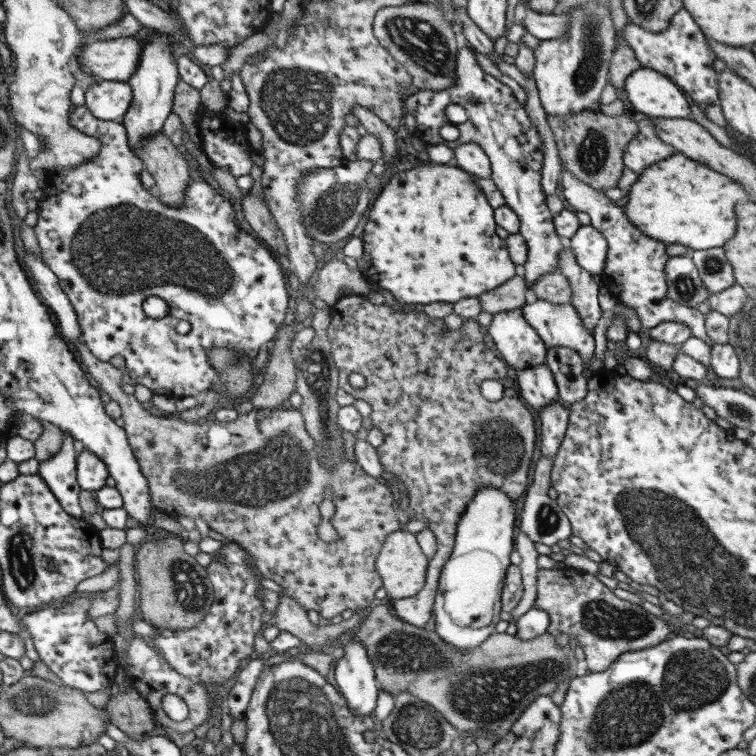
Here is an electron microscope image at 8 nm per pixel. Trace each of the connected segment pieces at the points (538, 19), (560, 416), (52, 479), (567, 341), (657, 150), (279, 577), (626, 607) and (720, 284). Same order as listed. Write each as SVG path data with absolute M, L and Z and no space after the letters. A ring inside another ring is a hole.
M529 8L521 20L521 26L526 32L535 36L540 41L560 37L565 31L570 18L568 11L562 14L541 14Z
M553 402L543 407L539 413L539 428L541 436L540 454L541 458L553 458L557 454L566 432L568 410L561 402Z
M61 431L63 441L61 449L55 457L39 462L37 475L43 479L47 489L58 500L60 507L71 516L80 517L82 510L77 503L77 495L80 487L76 482L75 472L75 450L73 450L73 439L67 433Z
M537 299L533 303L523 304L520 308L523 318L530 327L535 330L538 337L543 341L545 348L553 348L554 346L566 346L572 348L580 357L583 363L584 378L589 378L593 373L589 367L593 353L593 337L583 326L579 315L571 304L551 304L546 300Z
M636 117L637 134L624 148L622 161L625 168L639 174L654 162L671 156L676 150L665 144L657 135L651 118Z
M82 340L76 342L74 352L75 355L79 356L79 360L81 360L81 364L83 364L85 370L87 370L87 374L95 380L97 388L105 392L110 400L117 403L120 407L123 431L126 435L129 447L133 452L133 456L136 457L141 475L147 480L150 503L153 507L175 518L185 516L193 520L201 516L203 520L205 520L208 528L224 536L225 542L237 542L237 546L241 546L241 548L251 556L251 560L253 560L261 577L267 578L267 580L273 580L275 584L278 584L283 589L284 594L295 599L299 606L302 606L305 610L314 610L321 618L329 620L333 618L333 616L339 615L340 612L343 612L345 609L355 611L356 609L370 606L371 602L373 602L373 598L375 598L375 590L383 586L382 580L374 565L377 554L379 554L379 550L381 550L381 546L385 538L387 538L386 536L400 528L399 520L395 514L395 501L388 488L381 483L378 484L375 478L365 474L365 472L359 468L356 460L351 462L351 460L344 458L344 451L341 453L340 462L334 463L335 465L328 470L322 468L319 465L321 462L318 462L318 458L315 456L315 452L313 452L315 442L311 440L307 432L305 432L303 420L297 408L290 406L277 409L253 408L250 412L247 412L247 414L238 415L233 422L223 423L217 423L212 419L209 419L208 422L203 422L203 424L187 423L175 417L167 418L166 415L157 418L157 416L153 416L149 408L148 411L146 411L146 407L137 402L137 399L133 395L128 395L123 392L121 383L125 380L125 376L118 368L115 368L108 362L98 361L97 358L89 352L89 349L83 344ZM325 490L331 490L332 506L334 507L331 523L337 533L337 539L328 544L319 540L315 533L319 520L321 520L317 506L323 502Z
M564 566L551 570L537 569L536 595L532 608L538 608L547 613L546 632L551 636L567 634L569 638L577 640L576 646L581 647L589 673L603 672L620 654L655 646L663 642L669 634L667 624L663 620L645 611L639 605L615 597L611 593L611 589L605 587L592 573L580 572L576 569L571 570Z
M722 246L692 250L689 257L694 262L698 278L709 295L721 292L734 283L732 268L725 258Z

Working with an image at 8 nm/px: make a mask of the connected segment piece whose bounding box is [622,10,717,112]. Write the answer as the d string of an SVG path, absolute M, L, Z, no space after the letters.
M685 10L676 12L669 19L667 28L661 32L646 31L636 24L627 22L622 35L641 68L655 70L675 82L691 96L702 112L706 104L715 102L717 74L713 69L713 61L716 57L710 51L709 45L705 44L703 34L699 32L699 28L693 24L691 16Z

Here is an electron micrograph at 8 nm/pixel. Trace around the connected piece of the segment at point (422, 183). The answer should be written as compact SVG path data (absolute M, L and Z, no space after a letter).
M427 162L417 165L412 169L395 173L383 186L379 194L377 194L371 210L369 210L368 221L363 226L363 232L367 234L367 250L365 250L367 252L367 258L364 258L365 264L367 264L367 271L365 272L366 280L371 290L376 290L377 288L387 290L396 301L403 302L406 305L426 305L430 302L453 304L462 298L479 296L482 292L493 290L493 288L497 288L497 286L515 276L516 266L509 258L506 242L495 233L495 226L494 212L489 207L487 200L485 200L485 195L472 179L472 175L459 169L457 166L453 166L451 163L438 165L437 163L431 164Z

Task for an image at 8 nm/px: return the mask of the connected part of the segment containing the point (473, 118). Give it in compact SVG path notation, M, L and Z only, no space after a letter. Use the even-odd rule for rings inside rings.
M460 44L456 55L454 85L442 91L417 89L406 98L406 112L415 119L416 135L426 146L445 144L447 148L454 149L456 145L472 142L487 155L490 162L489 178L502 194L504 205L518 216L518 233L526 244L523 276L529 288L542 274L558 270L558 254L564 244L554 231L553 214L545 206L546 196L541 190L543 145L535 125L529 120L526 110L517 103L513 91L493 76L485 74L469 47ZM449 103L462 105L467 116L467 121L453 124L459 132L456 141L445 141L437 132L441 126L450 124L443 113Z

